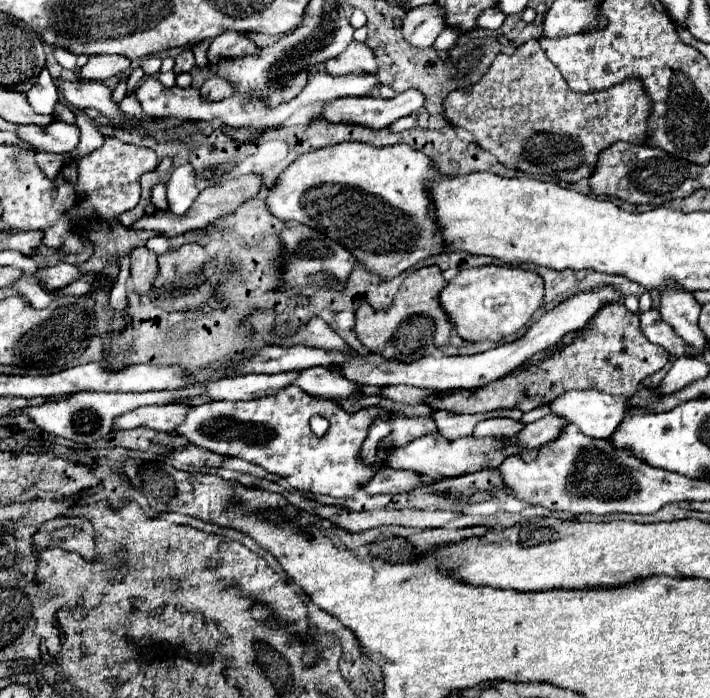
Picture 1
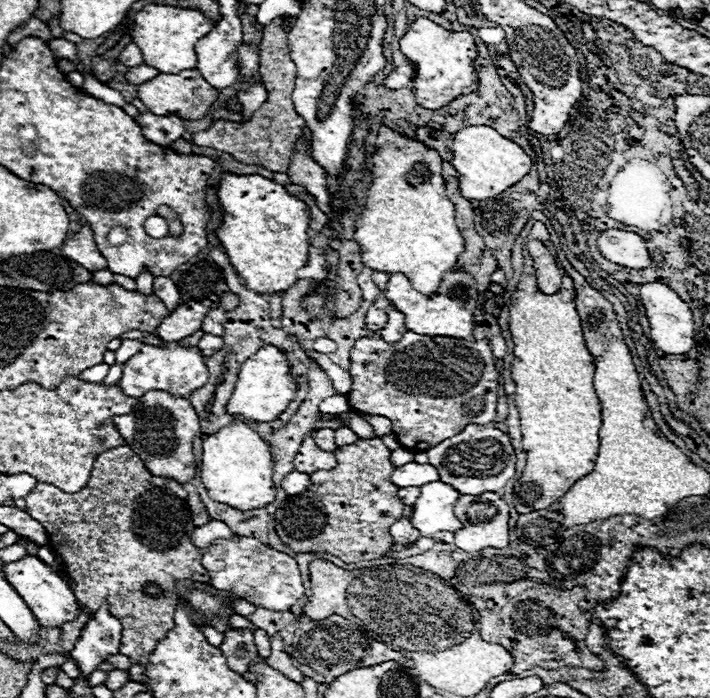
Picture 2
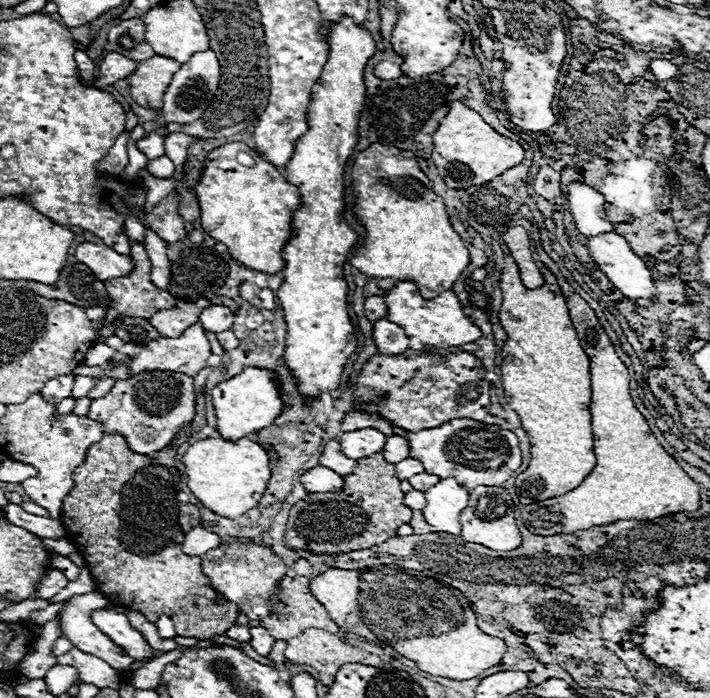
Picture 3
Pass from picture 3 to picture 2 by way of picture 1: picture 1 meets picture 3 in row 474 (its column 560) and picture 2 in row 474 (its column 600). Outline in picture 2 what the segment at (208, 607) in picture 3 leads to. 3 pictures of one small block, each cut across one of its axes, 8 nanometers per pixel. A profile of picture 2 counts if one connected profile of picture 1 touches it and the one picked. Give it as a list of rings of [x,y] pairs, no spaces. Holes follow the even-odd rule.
[[[120,446],[96,458],[88,486],[84,486],[80,492],[68,494],[48,482],[38,482],[32,494],[24,498],[26,512],[46,528],[50,550],[64,560],[64,572],[70,578],[70,590],[76,594],[78,602],[88,606],[92,612],[96,612],[102,602],[106,602],[110,612],[120,618],[124,626],[122,654],[128,656],[132,668],[136,668],[136,672],[130,672],[130,678],[136,682],[142,678],[148,654],[156,648],[160,638],[164,638],[168,630],[174,628],[178,600],[174,580],[210,580],[206,568],[200,562],[202,552],[190,540],[190,534],[196,526],[192,522],[186,496],[188,494],[182,490],[182,484],[152,476],[130,446]]]

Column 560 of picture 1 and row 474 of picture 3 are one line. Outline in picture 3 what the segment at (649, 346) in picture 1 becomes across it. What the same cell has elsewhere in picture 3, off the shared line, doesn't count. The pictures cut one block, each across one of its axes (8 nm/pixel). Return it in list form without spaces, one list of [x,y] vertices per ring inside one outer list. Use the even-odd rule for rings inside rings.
[[[382,454],[356,460],[352,474],[344,476],[344,486],[338,492],[308,494],[288,512],[284,542],[292,550],[308,550],[312,554],[340,554],[366,550],[396,536],[402,524],[410,524],[412,510],[404,506],[400,480],[394,474],[394,464],[384,462]]]

